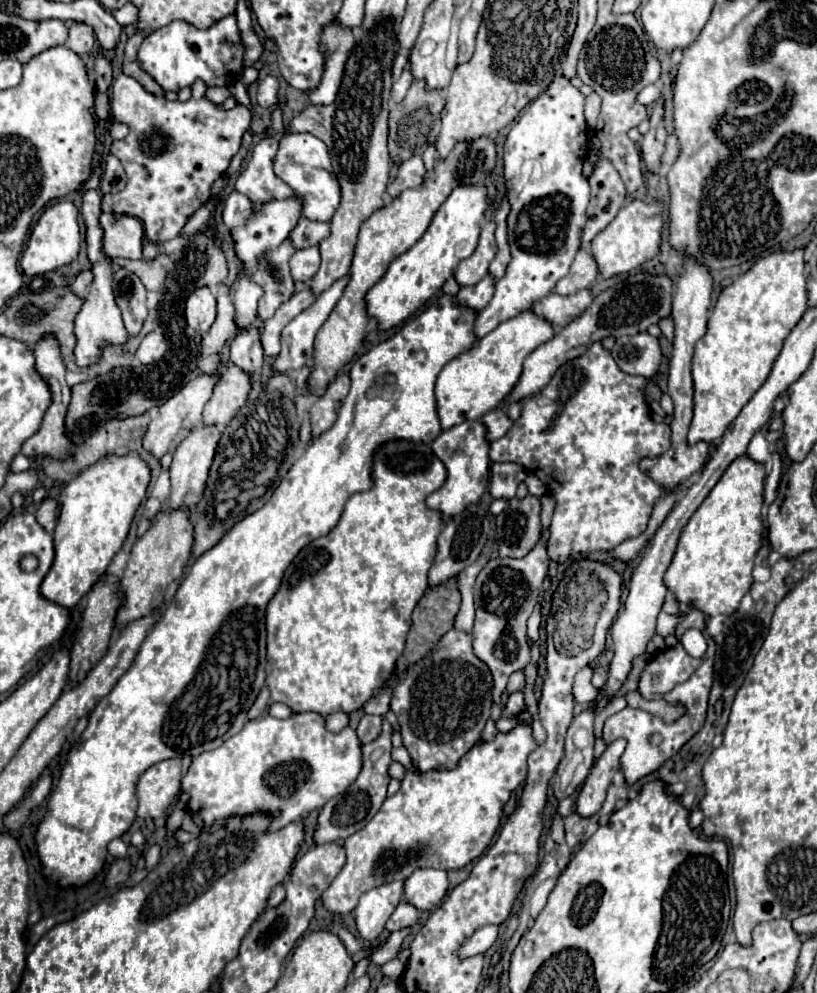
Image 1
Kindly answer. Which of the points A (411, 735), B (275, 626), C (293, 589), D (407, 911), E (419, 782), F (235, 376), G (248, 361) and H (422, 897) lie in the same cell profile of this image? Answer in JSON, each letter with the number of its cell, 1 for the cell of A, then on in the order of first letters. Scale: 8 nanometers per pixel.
{"A":1,"B":2,"C":2,"D":3,"E":4,"F":5,"G":6,"H":7}

